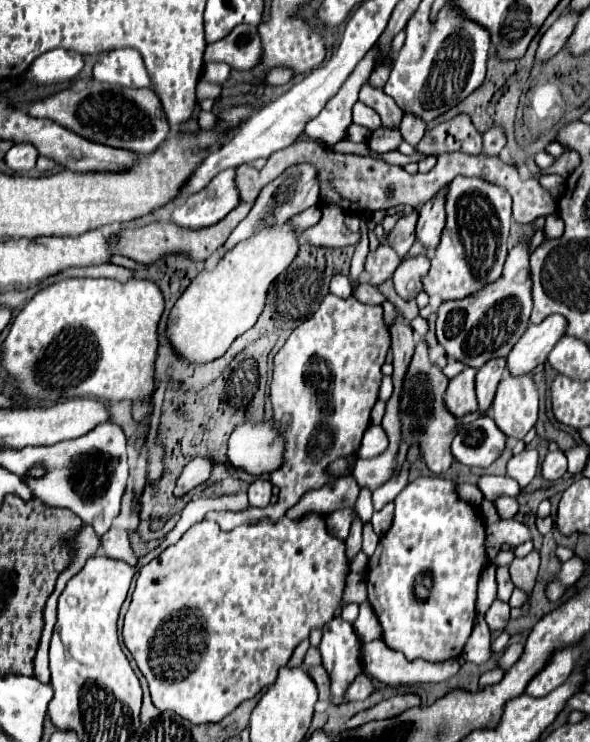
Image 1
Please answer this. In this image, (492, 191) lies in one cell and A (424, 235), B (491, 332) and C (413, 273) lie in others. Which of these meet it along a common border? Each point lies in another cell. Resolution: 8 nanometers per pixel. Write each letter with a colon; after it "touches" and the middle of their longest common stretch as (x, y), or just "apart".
A: touches (444, 222)
B: touches (484, 284)
C: touches (426, 274)

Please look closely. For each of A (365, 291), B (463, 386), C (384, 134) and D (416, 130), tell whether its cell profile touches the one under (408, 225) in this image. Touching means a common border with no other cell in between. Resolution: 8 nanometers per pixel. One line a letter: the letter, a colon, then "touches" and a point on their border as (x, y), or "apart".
A: apart
B: apart
C: apart
D: apart

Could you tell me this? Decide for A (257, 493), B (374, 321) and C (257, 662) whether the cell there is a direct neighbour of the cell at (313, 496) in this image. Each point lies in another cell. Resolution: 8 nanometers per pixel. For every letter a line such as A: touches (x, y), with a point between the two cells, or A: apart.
A: apart
B: touches (309, 490)
C: touches (304, 514)

